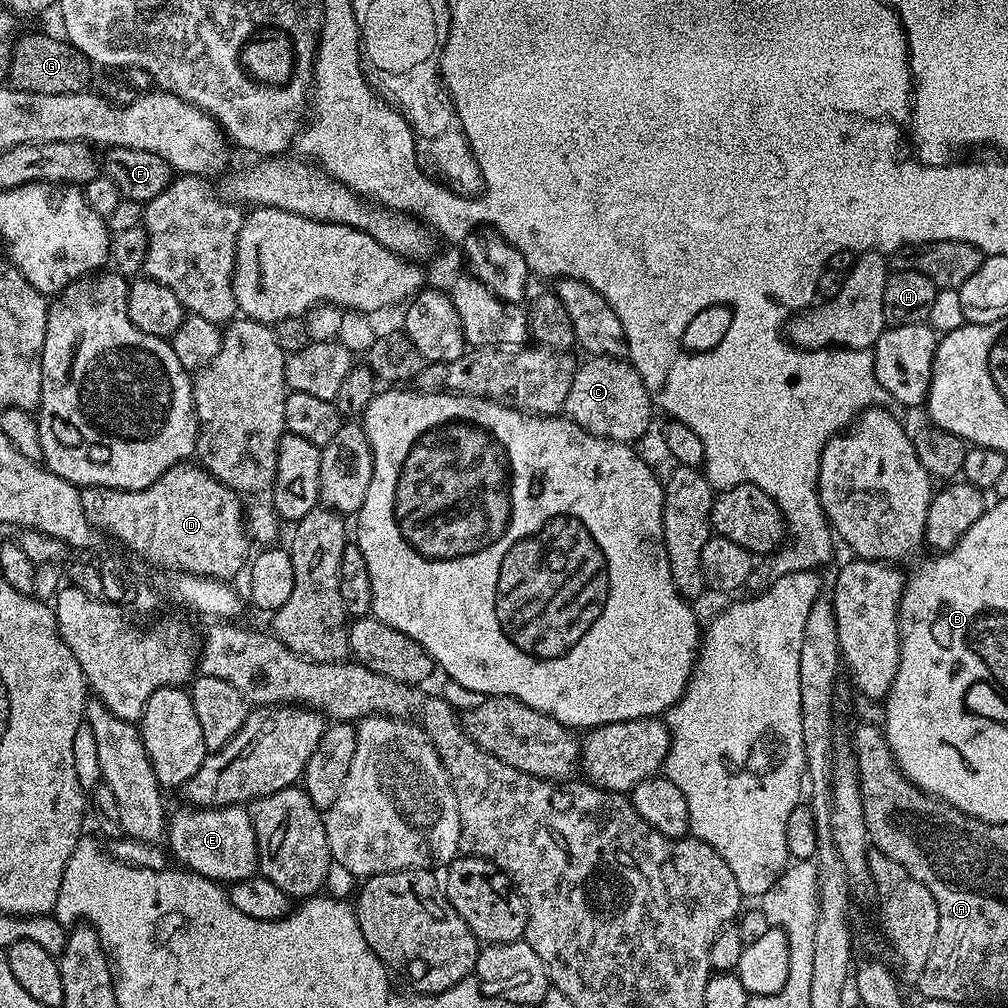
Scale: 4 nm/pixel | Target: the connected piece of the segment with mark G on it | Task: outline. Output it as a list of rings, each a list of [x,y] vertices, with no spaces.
[[[40,32],[17,35],[12,45],[12,61],[8,71],[7,83],[20,92],[34,94],[70,94],[85,91],[91,84],[94,66],[85,55],[67,39],[55,40]]]

